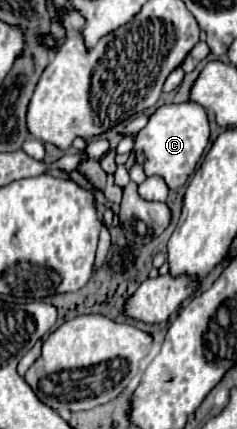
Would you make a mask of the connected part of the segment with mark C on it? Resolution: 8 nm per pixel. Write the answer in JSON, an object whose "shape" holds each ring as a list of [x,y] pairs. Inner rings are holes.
{"shape":[[[194,102],[180,104],[164,104],[156,108],[156,112],[148,118],[148,124],[134,138],[134,156],[136,164],[140,164],[146,176],[164,178],[170,190],[186,184],[190,174],[196,170],[206,146],[210,140],[210,126],[206,118],[206,110]]]}

